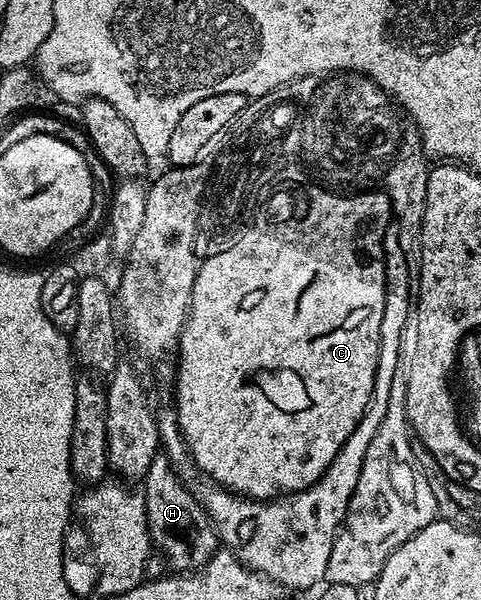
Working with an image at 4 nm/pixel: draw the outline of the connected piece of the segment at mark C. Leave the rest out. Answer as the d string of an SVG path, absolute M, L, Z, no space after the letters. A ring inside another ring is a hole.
M359 190L354 194L340 194L333 191L329 196L307 196L303 200L294 201L293 207L279 208L277 214L269 214L268 220L259 220L257 226L251 234L246 235L242 243L236 248L231 248L230 252L221 250L205 261L199 269L197 276L193 279L193 298L187 313L187 324L183 328L183 333L179 339L179 363L173 381L175 387L175 412L173 418L179 424L179 433L183 436L187 448L191 452L191 457L197 462L197 466L205 475L213 477L215 481L227 488L230 492L238 492L240 496L249 496L252 500L269 500L280 494L290 494L300 492L309 486L313 486L313 482L317 482L325 474L325 470L329 470L329 466L333 462L333 458L337 458L337 454L341 450L341 446L349 438L349 434L353 434L353 430L357 426L357 422L361 422L361 418L365 414L365 410L371 401L373 394L373 382L377 374L377 358L379 357L379 347L381 346L381 314L385 314L385 262L383 261L383 239L388 228L392 227L393 217L391 214L391 203L387 197L386 191L378 190ZM280 268L281 271L287 272L287 280L274 280L275 271Z

